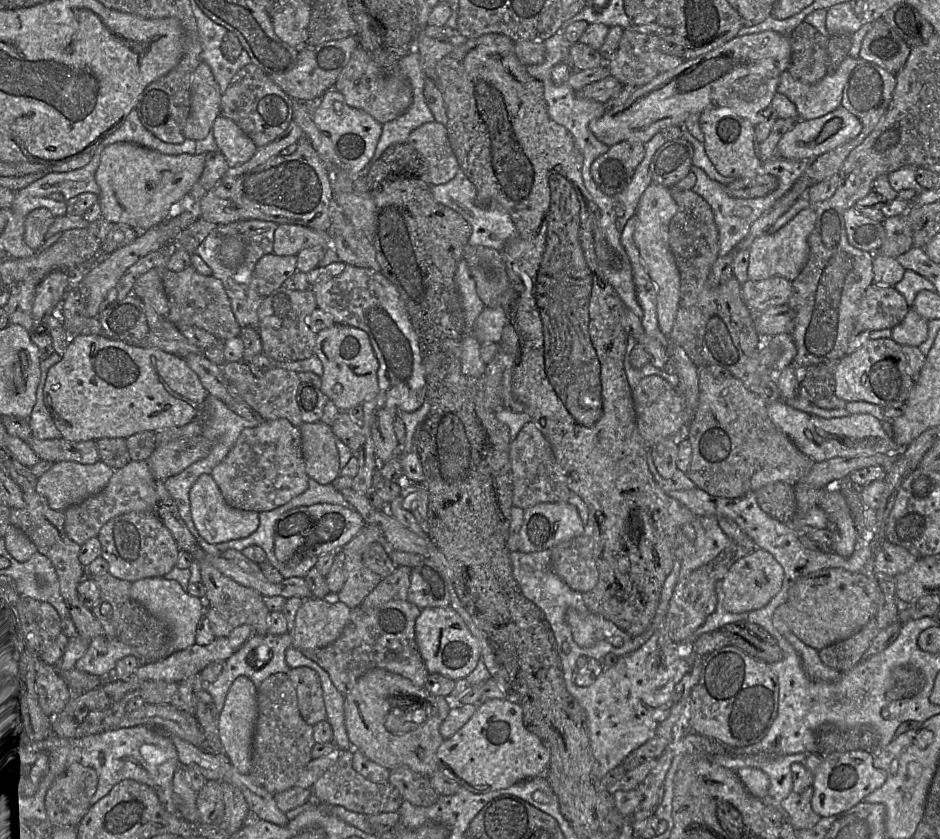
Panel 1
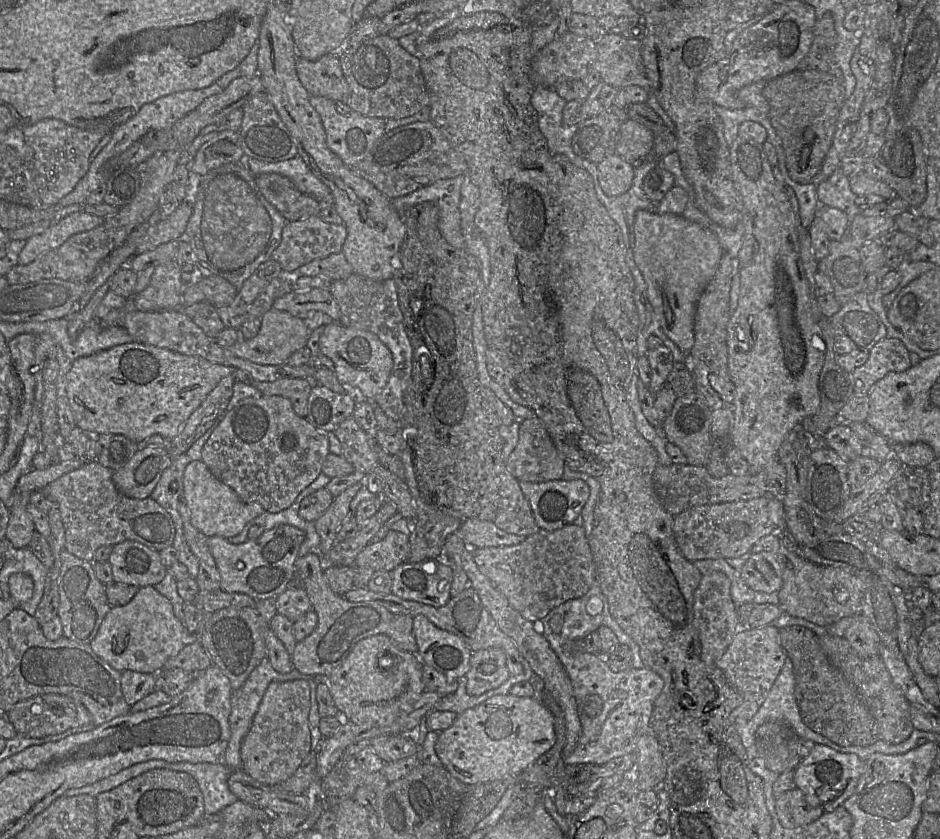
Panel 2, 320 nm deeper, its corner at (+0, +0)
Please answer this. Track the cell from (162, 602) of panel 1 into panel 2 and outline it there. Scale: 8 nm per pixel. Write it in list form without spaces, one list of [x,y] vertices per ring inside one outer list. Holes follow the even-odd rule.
[[[147,585],[139,588],[129,603],[108,611],[89,645],[99,657],[120,672],[128,669],[157,674],[168,659],[184,648],[189,635],[185,625],[175,616],[169,599],[154,586]]]

